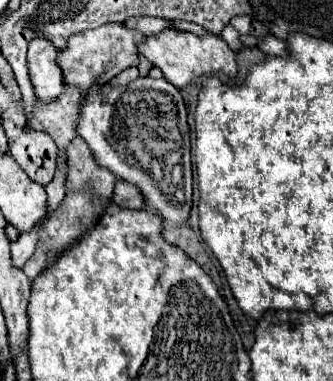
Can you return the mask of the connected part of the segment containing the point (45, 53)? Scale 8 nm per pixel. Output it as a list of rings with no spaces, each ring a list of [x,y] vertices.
[[[37,37],[29,41],[27,67],[31,83],[35,87],[35,95],[45,103],[53,101],[61,93],[63,75],[57,65],[57,49],[49,39]]]

